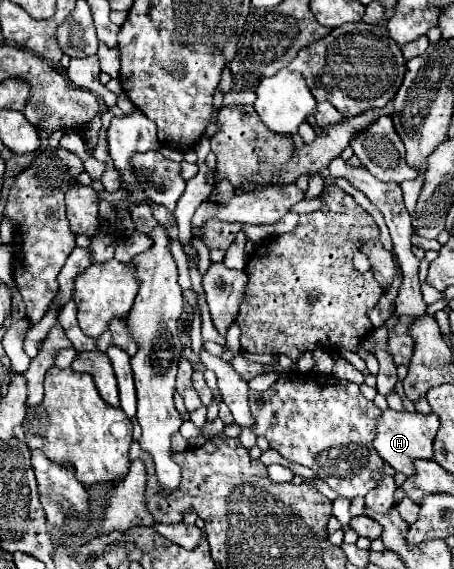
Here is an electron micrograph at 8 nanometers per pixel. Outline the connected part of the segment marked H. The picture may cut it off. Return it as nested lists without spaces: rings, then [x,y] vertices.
[[[386,409],[378,423],[374,449],[396,473],[404,473],[406,477],[412,477],[416,473],[416,469],[414,469],[416,459],[432,459],[432,455],[434,455],[432,443],[434,443],[436,431],[438,431],[438,417],[434,413],[420,415],[416,411],[398,413],[398,411]]]

